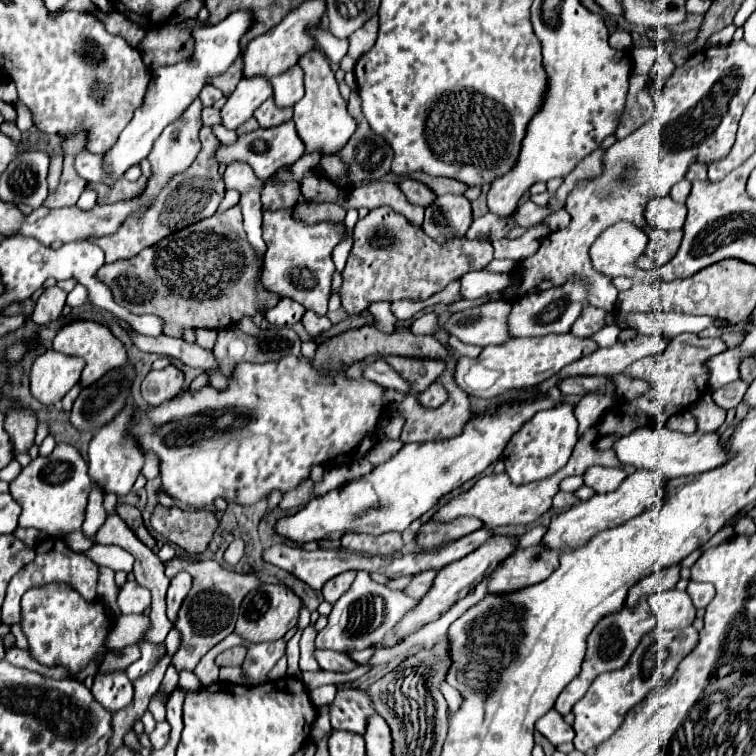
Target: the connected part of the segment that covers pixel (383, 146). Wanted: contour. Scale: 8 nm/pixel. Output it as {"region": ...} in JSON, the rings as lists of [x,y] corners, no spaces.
{"region":[[[356,91],[350,93],[348,113],[352,117],[356,117],[358,129],[352,135],[352,139],[348,141],[348,145],[340,151],[338,157],[348,167],[350,185],[382,179],[390,171],[392,149],[382,137],[372,133],[372,129],[364,121],[364,117],[360,113],[360,97]]]}

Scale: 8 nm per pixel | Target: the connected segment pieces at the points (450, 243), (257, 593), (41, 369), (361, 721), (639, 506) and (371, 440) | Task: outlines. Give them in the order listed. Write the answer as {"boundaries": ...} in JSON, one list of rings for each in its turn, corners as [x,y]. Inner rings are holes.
{"boundaries":[[[[390,207],[372,209],[364,219],[358,219],[354,227],[354,243],[348,255],[346,269],[342,271],[342,287],[340,301],[348,315],[356,315],[366,311],[376,301],[398,301],[398,299],[428,299],[430,295],[442,291],[450,281],[460,279],[468,271],[480,271],[492,261],[492,245],[490,241],[468,241],[464,237],[448,239],[444,243],[436,243],[420,227],[412,227],[404,215],[396,213]]],[[[280,583],[260,585],[244,597],[242,607],[240,607],[240,615],[236,621],[236,633],[252,643],[282,639],[292,627],[296,627],[300,607],[302,607],[302,599],[286,585],[280,585]]],[[[44,351],[30,369],[30,393],[46,407],[54,407],[80,381],[84,361],[58,351]]],[[[340,689],[336,699],[330,703],[330,723],[332,727],[342,727],[350,733],[364,735],[366,719],[376,715],[372,701],[360,689]]],[[[636,469],[622,481],[620,489],[616,489],[612,493],[594,495],[592,499],[580,501],[578,505],[570,507],[568,511],[552,517],[552,523],[550,523],[542,541],[546,543],[546,547],[578,549],[584,543],[588,543],[596,533],[600,533],[604,529],[612,529],[616,525],[622,525],[624,521],[640,515],[644,509],[660,505],[664,501],[664,483],[666,483],[666,479],[662,479],[654,471]]],[[[284,357],[284,359],[272,361],[272,363],[240,363],[240,365],[236,367],[234,379],[228,381],[228,389],[226,389],[224,393],[218,393],[214,387],[204,387],[202,391],[192,391],[192,389],[190,389],[190,391],[186,391],[186,393],[182,393],[182,395],[178,395],[178,397],[174,397],[174,399],[162,403],[160,407],[150,409],[148,413],[142,413],[142,409],[138,409],[138,411],[136,411],[136,427],[134,427],[134,431],[136,431],[136,437],[138,437],[140,445],[142,445],[142,449],[144,449],[144,451],[152,449],[152,451],[156,451],[156,455],[160,457],[160,477],[162,477],[162,485],[164,485],[164,489],[168,491],[168,495],[170,495],[176,503],[202,509],[202,507],[210,507],[216,497],[224,497],[226,501],[238,501],[238,503],[242,503],[242,505],[252,505],[252,503],[256,503],[258,499],[266,497],[266,495],[268,495],[270,491],[274,491],[274,489],[278,489],[278,491],[282,491],[282,493],[294,489],[294,487],[300,483],[300,479],[308,479],[308,471],[310,471],[312,465],[352,463],[354,459],[366,455],[366,453],[376,445],[376,435],[374,435],[374,431],[376,431],[376,425],[378,425],[378,421],[380,421],[382,413],[384,413],[382,393],[384,393],[384,389],[382,389],[380,385],[370,383],[370,381],[350,381],[350,379],[346,379],[344,373],[336,373],[334,377],[326,377],[326,375],[322,375],[320,371],[312,369],[312,363],[310,363],[308,359],[304,359],[304,357],[300,357],[300,359],[296,359],[296,357]],[[221,409],[238,409],[240,413],[243,413],[246,418],[248,418],[248,422],[242,427],[219,431],[218,435],[214,435],[214,437],[200,439],[200,441],[196,441],[196,443],[192,443],[192,445],[184,445],[184,447],[166,447],[164,437],[158,433],[158,429],[160,429],[162,425],[176,423],[176,421],[180,421],[180,419],[186,419],[186,417],[190,417],[190,415],[200,415],[200,413],[204,413],[204,411],[220,411]]]]}

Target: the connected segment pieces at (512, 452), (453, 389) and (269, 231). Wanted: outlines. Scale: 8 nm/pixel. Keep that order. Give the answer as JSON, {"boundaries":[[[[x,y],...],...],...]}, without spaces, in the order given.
{"boundaries":[[[[562,403],[554,409],[538,411],[508,441],[508,445],[502,453],[506,473],[510,475],[512,483],[516,483],[516,485],[546,479],[568,463],[576,441],[578,441],[578,421],[574,417],[574,407],[570,407],[568,403]]],[[[450,359],[446,363],[446,369],[444,373],[440,375],[440,381],[444,385],[444,389],[448,391],[448,401],[444,401],[440,407],[436,409],[426,409],[422,407],[414,395],[408,395],[400,407],[398,407],[398,413],[406,419],[406,425],[402,429],[402,435],[400,435],[400,441],[402,443],[414,443],[414,441],[432,441],[432,439],[448,439],[448,437],[454,437],[462,431],[464,423],[470,419],[472,415],[472,409],[470,409],[470,399],[464,391],[460,391],[460,387],[456,387],[456,381],[452,379],[452,371],[454,371],[454,359]]],[[[286,207],[280,211],[262,211],[262,239],[268,245],[262,285],[280,297],[298,301],[304,309],[314,311],[316,315],[326,315],[334,273],[332,249],[344,239],[346,225],[328,221],[306,225],[292,215],[292,209],[294,207]]]]}

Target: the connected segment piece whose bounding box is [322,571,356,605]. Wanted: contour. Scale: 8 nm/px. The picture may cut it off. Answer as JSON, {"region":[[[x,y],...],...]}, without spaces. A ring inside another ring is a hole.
{"region":[[[348,571],[348,573],[344,573],[344,575],[338,575],[336,579],[330,579],[330,581],[322,587],[324,601],[328,601],[328,603],[334,605],[334,603],[350,589],[354,577],[356,577],[356,573],[354,573],[354,571]]]}

